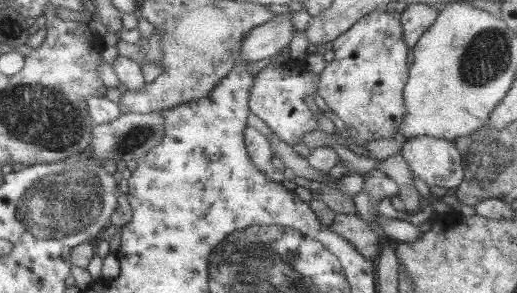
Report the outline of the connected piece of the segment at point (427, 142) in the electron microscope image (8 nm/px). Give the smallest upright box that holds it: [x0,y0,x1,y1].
[400,136,462,188]

